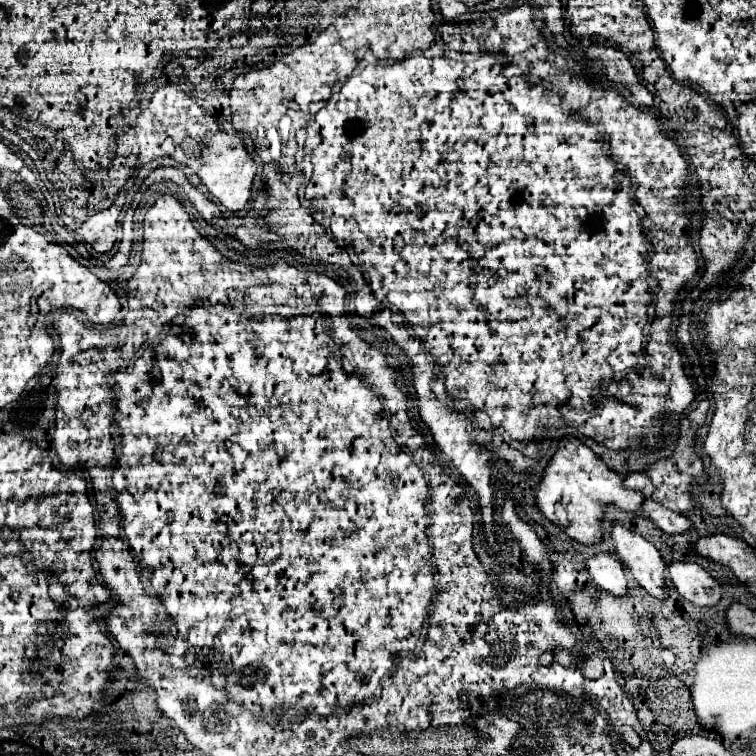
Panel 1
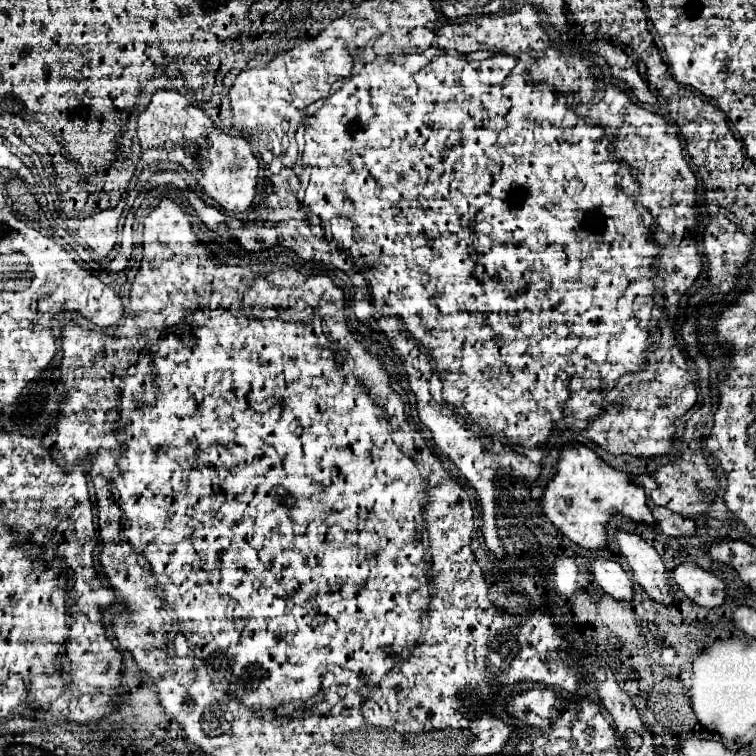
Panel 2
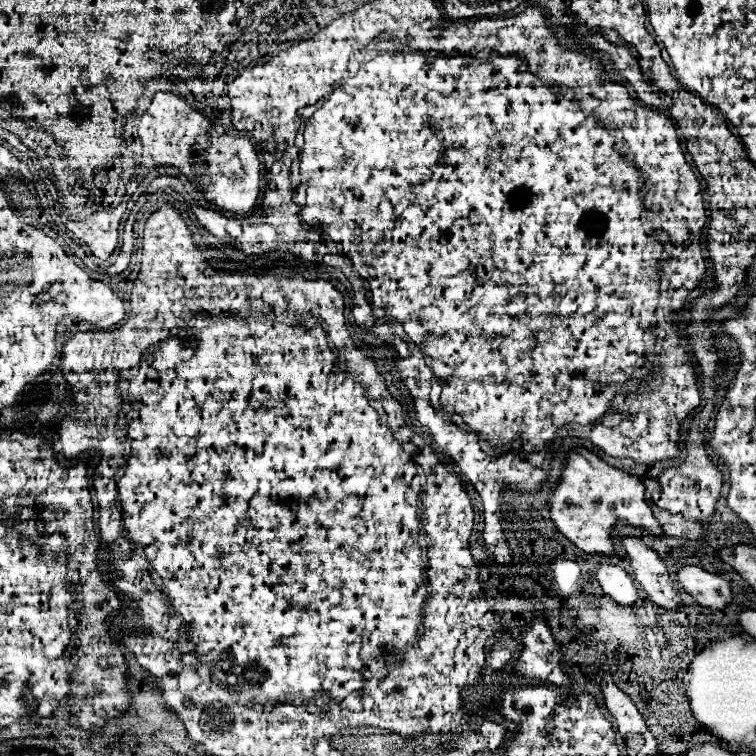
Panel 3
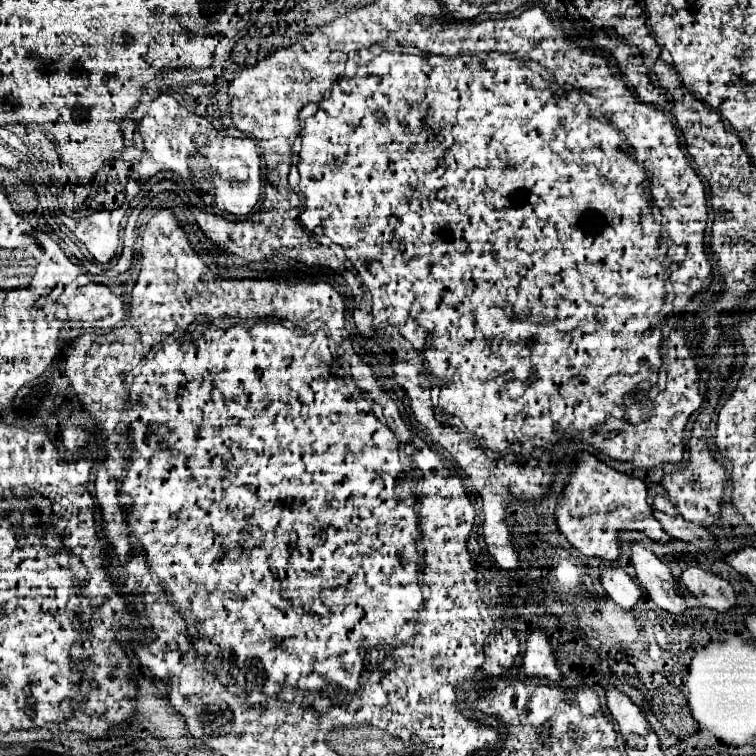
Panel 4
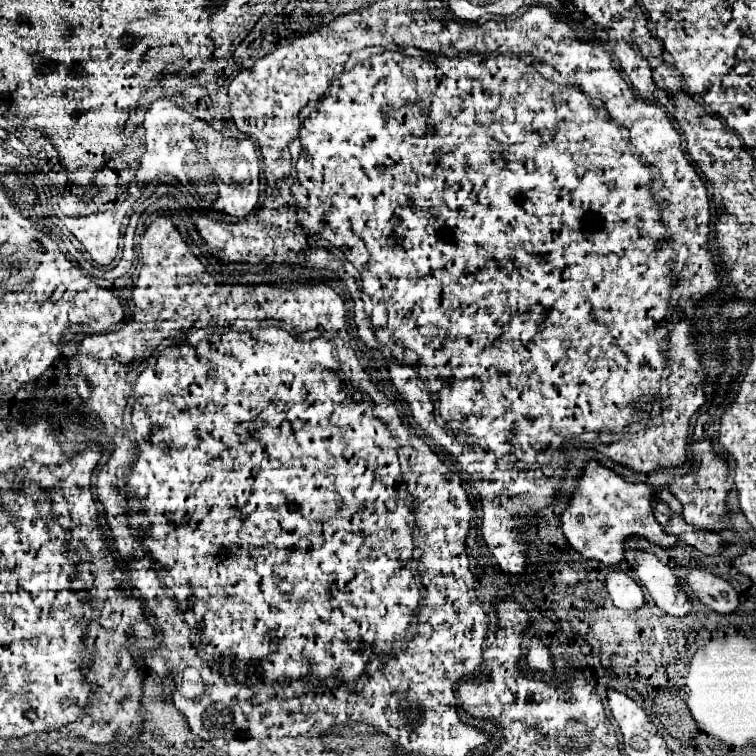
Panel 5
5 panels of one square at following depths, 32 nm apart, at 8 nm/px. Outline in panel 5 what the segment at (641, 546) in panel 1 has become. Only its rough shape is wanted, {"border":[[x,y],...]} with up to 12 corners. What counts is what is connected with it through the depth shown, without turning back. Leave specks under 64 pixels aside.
{"border":[[636,550],[634,570],[662,612],[686,616],[690,596],[652,552]]}

